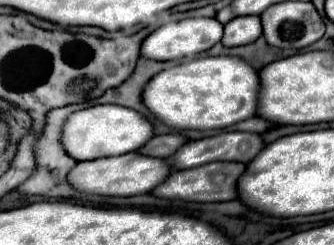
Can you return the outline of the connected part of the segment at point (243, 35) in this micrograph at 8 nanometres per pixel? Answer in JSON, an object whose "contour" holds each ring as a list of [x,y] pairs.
{"contour":[[[244,16],[244,18],[234,18],[224,26],[224,38],[222,44],[232,48],[232,46],[244,46],[254,42],[260,34],[260,18],[258,16]]]}

